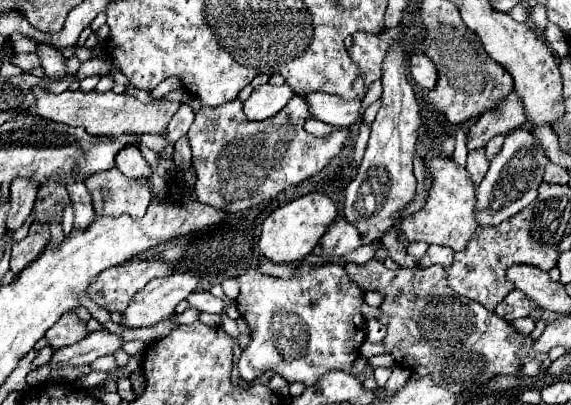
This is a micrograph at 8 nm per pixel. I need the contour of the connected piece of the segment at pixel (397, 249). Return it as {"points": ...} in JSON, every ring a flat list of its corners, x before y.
{"points":[[393,230,393,232,387,232,387,234,381,238,381,242,383,242,383,246,389,250,389,256,391,256,401,268,417,268,417,266,419,266,419,262,417,262,413,256,407,254,405,244,399,240,399,236,397,236,395,230]]}

